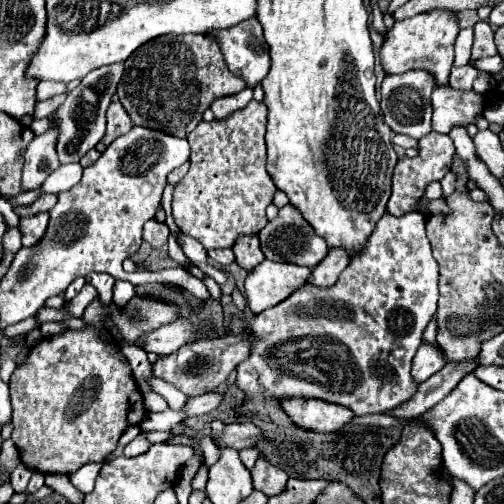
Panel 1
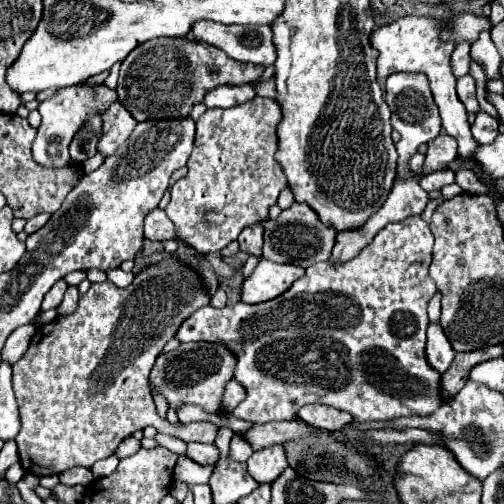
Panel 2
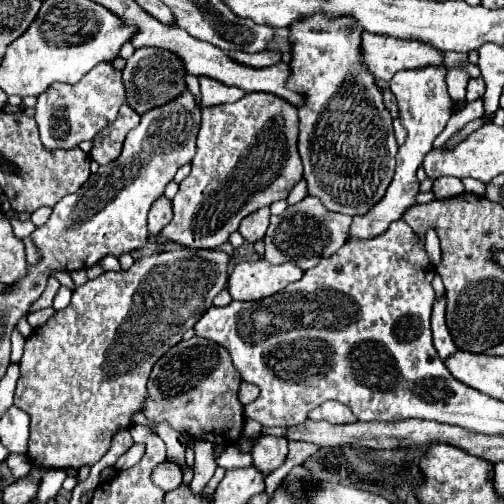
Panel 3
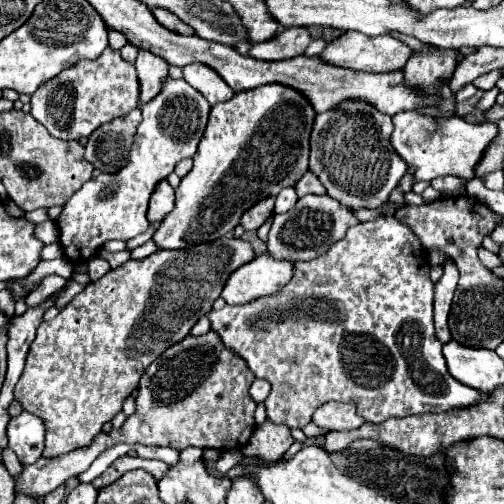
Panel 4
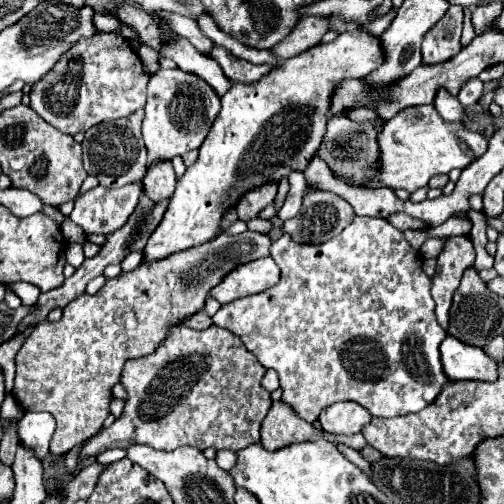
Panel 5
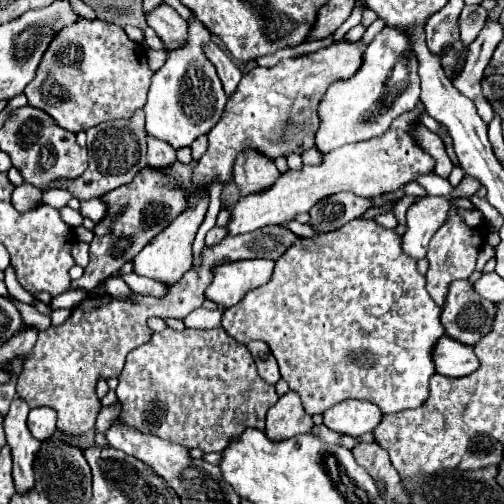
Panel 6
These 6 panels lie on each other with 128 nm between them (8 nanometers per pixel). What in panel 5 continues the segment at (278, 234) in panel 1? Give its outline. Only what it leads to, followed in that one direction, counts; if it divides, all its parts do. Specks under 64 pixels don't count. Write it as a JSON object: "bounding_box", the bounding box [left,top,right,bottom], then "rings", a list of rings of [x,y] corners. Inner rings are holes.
{"bounding_box":[282,192,354,244],"rings":[[[310,192],[294,218],[282,222],[282,232],[298,244],[322,244],[338,236],[354,218],[352,206],[332,192]]]}

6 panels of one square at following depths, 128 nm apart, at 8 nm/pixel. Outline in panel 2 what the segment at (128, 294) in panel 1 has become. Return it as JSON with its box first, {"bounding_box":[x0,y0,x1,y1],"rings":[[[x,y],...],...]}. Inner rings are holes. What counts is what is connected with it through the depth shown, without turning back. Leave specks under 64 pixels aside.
{"bounding_box":[108,268,134,288],"rings":[[[116,268],[114,272],[110,272],[110,274],[108,274],[108,280],[110,280],[116,288],[126,288],[126,286],[130,286],[130,284],[132,284],[134,274],[132,274],[132,272],[122,272],[120,268]]]}

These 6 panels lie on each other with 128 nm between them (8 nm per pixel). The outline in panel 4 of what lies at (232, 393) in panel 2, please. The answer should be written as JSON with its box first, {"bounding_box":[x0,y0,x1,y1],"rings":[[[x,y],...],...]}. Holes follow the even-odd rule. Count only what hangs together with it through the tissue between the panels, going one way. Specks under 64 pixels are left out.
{"bounding_box":[248,380,270,404],"rings":[[[254,380],[252,386],[250,386],[250,390],[248,390],[248,394],[252,396],[252,400],[254,400],[256,404],[264,402],[266,396],[268,396],[268,392],[270,392],[270,384],[268,384],[266,380]]]}

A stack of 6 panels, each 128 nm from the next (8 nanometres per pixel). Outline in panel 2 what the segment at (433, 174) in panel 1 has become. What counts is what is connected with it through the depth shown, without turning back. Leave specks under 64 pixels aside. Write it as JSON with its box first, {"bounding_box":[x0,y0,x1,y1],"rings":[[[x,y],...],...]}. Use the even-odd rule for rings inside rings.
{"bounding_box":[420,132,456,176],"rings":[[[442,132],[440,136],[428,142],[428,152],[420,176],[440,172],[440,170],[450,170],[454,158],[456,158],[456,140],[452,140],[448,134]]]}

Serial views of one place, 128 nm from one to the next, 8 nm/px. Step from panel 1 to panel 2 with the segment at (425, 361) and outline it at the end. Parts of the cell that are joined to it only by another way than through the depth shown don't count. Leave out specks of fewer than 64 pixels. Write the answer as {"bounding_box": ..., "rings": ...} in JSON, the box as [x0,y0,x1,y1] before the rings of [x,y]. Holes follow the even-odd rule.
{"bounding_box":[426,324,456,372],"rings":[[[430,324],[428,326],[428,340],[426,340],[426,360],[428,364],[438,370],[444,372],[454,358],[456,352],[452,352],[452,346],[448,344],[442,328],[438,324]]]}

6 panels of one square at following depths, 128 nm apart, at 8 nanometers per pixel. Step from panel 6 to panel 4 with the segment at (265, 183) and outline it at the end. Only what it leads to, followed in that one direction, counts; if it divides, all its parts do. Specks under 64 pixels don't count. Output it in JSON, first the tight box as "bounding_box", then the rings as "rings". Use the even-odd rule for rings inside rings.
{"bounding_box":[240,198,274,230],"rings":[[[274,198],[272,200],[262,200],[260,204],[256,204],[256,208],[250,208],[248,212],[244,212],[240,224],[244,230],[258,230],[272,214],[274,208]]]}

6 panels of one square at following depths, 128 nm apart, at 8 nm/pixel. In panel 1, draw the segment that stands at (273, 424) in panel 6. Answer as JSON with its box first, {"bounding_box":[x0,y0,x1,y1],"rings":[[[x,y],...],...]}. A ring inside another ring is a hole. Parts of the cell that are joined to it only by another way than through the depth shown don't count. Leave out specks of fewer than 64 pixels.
{"bounding_box":[252,458,288,498],"rings":[[[258,458],[254,470],[252,470],[252,480],[254,480],[254,488],[264,492],[268,498],[278,496],[286,490],[286,482],[288,482],[288,474],[272,464],[268,464],[264,458]]]}

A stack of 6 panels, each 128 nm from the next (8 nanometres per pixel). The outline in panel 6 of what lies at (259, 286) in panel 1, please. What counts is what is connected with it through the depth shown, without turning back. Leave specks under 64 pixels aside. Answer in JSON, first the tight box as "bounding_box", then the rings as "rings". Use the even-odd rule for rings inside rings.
{"bounding_box":[206,260,272,308],"rings":[[[240,260],[216,268],[212,284],[206,288],[206,298],[220,308],[230,308],[240,302],[246,292],[266,284],[272,276],[272,260]]]}

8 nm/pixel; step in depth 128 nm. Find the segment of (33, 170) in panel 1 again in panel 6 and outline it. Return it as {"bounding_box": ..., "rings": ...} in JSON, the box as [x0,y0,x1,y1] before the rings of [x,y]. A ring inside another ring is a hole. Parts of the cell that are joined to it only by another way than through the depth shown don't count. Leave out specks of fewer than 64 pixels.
{"bounding_box":[24,18,152,134],"rings":[[[80,18],[76,24],[64,28],[64,32],[60,32],[60,36],[56,36],[56,40],[52,40],[52,44],[50,44],[48,52],[44,54],[44,60],[38,68],[36,78],[26,86],[24,94],[26,94],[30,106],[44,110],[48,116],[52,116],[52,120],[60,128],[76,134],[76,132],[88,130],[100,122],[130,118],[138,108],[144,108],[150,78],[152,78],[152,70],[148,68],[144,48],[140,44],[132,42],[120,26],[108,24],[102,20]]]}

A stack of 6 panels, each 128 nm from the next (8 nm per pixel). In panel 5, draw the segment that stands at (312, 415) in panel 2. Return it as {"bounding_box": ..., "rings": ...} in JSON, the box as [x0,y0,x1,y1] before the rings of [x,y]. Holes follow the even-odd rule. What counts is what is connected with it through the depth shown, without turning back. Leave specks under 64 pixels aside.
{"bounding_box":[320,402,372,434],"rings":[[[336,402],[320,412],[320,426],[332,434],[358,434],[372,420],[366,408],[352,402]]]}

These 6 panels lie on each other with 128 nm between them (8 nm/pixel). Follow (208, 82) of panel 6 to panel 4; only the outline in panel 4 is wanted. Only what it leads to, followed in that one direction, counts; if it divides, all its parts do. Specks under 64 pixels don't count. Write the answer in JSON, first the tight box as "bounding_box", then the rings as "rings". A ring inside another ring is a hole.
{"bounding_box":[56,78,210,262],"rings":[[[168,78],[164,82],[160,96],[142,108],[142,122],[136,128],[126,166],[114,174],[98,174],[96,178],[90,178],[62,206],[56,224],[60,230],[60,246],[70,262],[88,262],[108,240],[126,242],[150,226],[146,220],[148,200],[156,184],[166,180],[180,160],[194,156],[208,122],[208,108],[210,104],[204,96],[200,96],[200,92],[186,80]]]}

